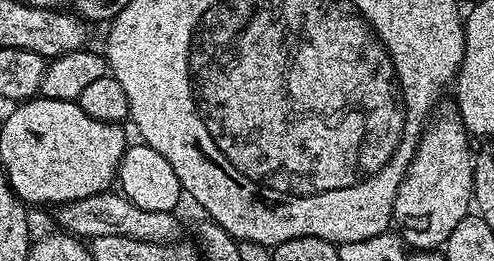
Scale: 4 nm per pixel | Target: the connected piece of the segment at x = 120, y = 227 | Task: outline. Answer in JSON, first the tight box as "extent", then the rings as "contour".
{"extent":[54,189,180,243],"contour":[[[108,189],[93,197],[81,197],[77,201],[58,204],[54,208],[55,219],[68,235],[90,241],[97,237],[133,237],[150,243],[169,243],[180,238],[179,223],[172,212],[153,213],[153,209],[141,209],[133,205],[118,190]]]}

